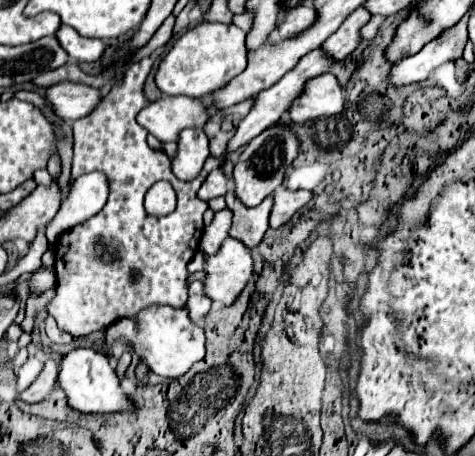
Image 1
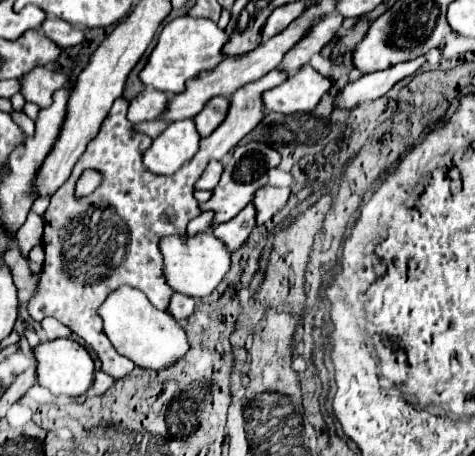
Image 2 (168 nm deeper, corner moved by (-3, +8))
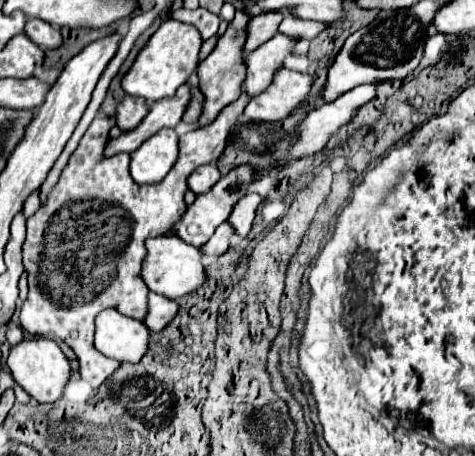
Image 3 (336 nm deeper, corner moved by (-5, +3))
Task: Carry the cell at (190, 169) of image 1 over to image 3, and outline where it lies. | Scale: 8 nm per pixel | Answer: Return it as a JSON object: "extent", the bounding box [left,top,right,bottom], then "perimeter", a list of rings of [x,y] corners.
{"extent":[130,129,178,183],"perimeter":[[[162,129],[146,139],[130,161],[130,175],[136,183],[158,183],[178,161],[178,135],[174,129]]]}

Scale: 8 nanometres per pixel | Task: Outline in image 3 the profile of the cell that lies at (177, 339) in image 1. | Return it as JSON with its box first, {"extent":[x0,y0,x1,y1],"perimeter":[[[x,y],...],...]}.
{"extent":[96,309,150,363],"perimeter":[[[104,309],[96,317],[96,349],[120,363],[138,363],[150,347],[150,329],[144,321],[126,317],[118,309]]]}

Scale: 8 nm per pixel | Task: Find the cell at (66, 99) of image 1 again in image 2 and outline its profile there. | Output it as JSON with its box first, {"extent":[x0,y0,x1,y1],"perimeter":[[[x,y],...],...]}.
{"extent":[20,66,68,108],"perimeter":[[[40,66],[22,76],[20,94],[26,98],[26,102],[32,102],[40,108],[48,108],[52,104],[52,94],[58,88],[66,86],[66,82],[68,82],[68,76],[60,72],[52,72],[46,66]]]}

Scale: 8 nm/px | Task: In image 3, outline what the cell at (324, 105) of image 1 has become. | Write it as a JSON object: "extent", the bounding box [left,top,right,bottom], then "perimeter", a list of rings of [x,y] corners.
{"extent":[244,69,314,121],"perimeter":[[[280,69],[272,85],[252,97],[244,109],[244,121],[282,121],[300,107],[312,89],[314,79],[308,73]]]}

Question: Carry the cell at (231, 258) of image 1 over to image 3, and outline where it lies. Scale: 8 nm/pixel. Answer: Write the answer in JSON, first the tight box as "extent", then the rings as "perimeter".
{"extent":[142,235,206,299],"perimeter":[[[164,235],[164,237],[154,237],[146,241],[148,255],[142,263],[142,277],[144,283],[150,287],[150,291],[160,293],[168,299],[180,299],[186,293],[192,293],[206,285],[206,267],[202,265],[202,251],[194,245],[186,245],[180,237],[174,235]]]}

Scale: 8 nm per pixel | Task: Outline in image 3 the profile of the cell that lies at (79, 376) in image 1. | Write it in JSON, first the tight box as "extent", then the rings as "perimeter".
{"extent":[8,337,72,403],"perimeter":[[[34,337],[34,339],[24,339],[22,343],[14,345],[8,357],[8,367],[12,371],[14,381],[26,389],[38,403],[54,403],[62,397],[64,387],[70,381],[72,367],[70,359],[64,355],[60,345],[52,339],[46,337]]]}

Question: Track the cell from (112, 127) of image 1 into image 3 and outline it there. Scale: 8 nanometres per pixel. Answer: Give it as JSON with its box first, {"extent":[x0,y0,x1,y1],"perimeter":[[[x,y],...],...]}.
{"extent":[20,89,250,387],"perimeter":[[[242,89],[242,97],[204,127],[182,135],[180,157],[164,181],[154,185],[138,185],[130,177],[130,153],[102,157],[114,117],[98,115],[78,149],[72,153],[58,185],[52,189],[46,205],[28,219],[28,237],[24,241],[24,265],[28,271],[30,293],[20,311],[24,331],[32,335],[52,335],[74,349],[80,359],[80,373],[92,387],[100,387],[120,363],[104,357],[94,347],[94,319],[106,307],[118,307],[122,313],[144,319],[148,309],[148,293],[142,281],[142,257],[146,257],[144,241],[172,233],[178,217],[186,213],[184,195],[188,177],[204,163],[216,163],[224,153],[230,133],[236,127],[250,95]]]}

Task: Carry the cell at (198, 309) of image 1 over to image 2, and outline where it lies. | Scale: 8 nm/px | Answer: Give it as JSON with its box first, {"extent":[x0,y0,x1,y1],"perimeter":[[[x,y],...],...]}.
{"extent":[168,294,196,320],"perimeter":[[[174,294],[170,298],[170,304],[168,304],[168,314],[176,320],[186,320],[192,312],[194,312],[194,304],[196,300],[192,300],[190,296],[180,296],[180,294]]]}

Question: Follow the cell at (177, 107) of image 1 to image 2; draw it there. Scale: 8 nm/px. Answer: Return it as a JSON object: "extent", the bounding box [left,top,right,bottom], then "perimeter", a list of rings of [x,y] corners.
{"extent":[128,88,168,124],"perimeter":[[[144,88],[136,98],[128,104],[128,120],[132,124],[144,122],[144,120],[156,120],[162,116],[164,108],[168,104],[168,96],[162,92],[156,92],[152,88]]]}

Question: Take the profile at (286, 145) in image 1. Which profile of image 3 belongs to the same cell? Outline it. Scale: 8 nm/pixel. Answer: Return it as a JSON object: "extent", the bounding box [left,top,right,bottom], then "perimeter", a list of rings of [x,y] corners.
{"extent":[174,163,256,247],"perimeter":[[[242,163],[238,167],[234,167],[230,173],[226,173],[224,177],[220,177],[220,181],[208,191],[208,193],[202,193],[196,197],[196,201],[186,209],[184,217],[176,223],[174,227],[174,233],[184,239],[186,243],[194,245],[194,247],[202,247],[214,233],[214,229],[218,225],[222,225],[224,221],[228,221],[230,217],[230,211],[234,209],[234,205],[248,193],[248,187],[252,185],[254,181],[254,173],[256,173],[256,167],[250,165],[250,163]]]}

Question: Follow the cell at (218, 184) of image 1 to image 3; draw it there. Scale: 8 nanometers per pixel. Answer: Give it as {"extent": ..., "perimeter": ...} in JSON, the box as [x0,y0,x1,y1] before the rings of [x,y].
{"extent":[188,165,220,195],"perimeter":[[[202,165],[188,179],[190,179],[188,181],[190,191],[200,195],[200,193],[206,193],[206,191],[212,189],[212,185],[220,179],[220,171],[218,171],[216,165]]]}

